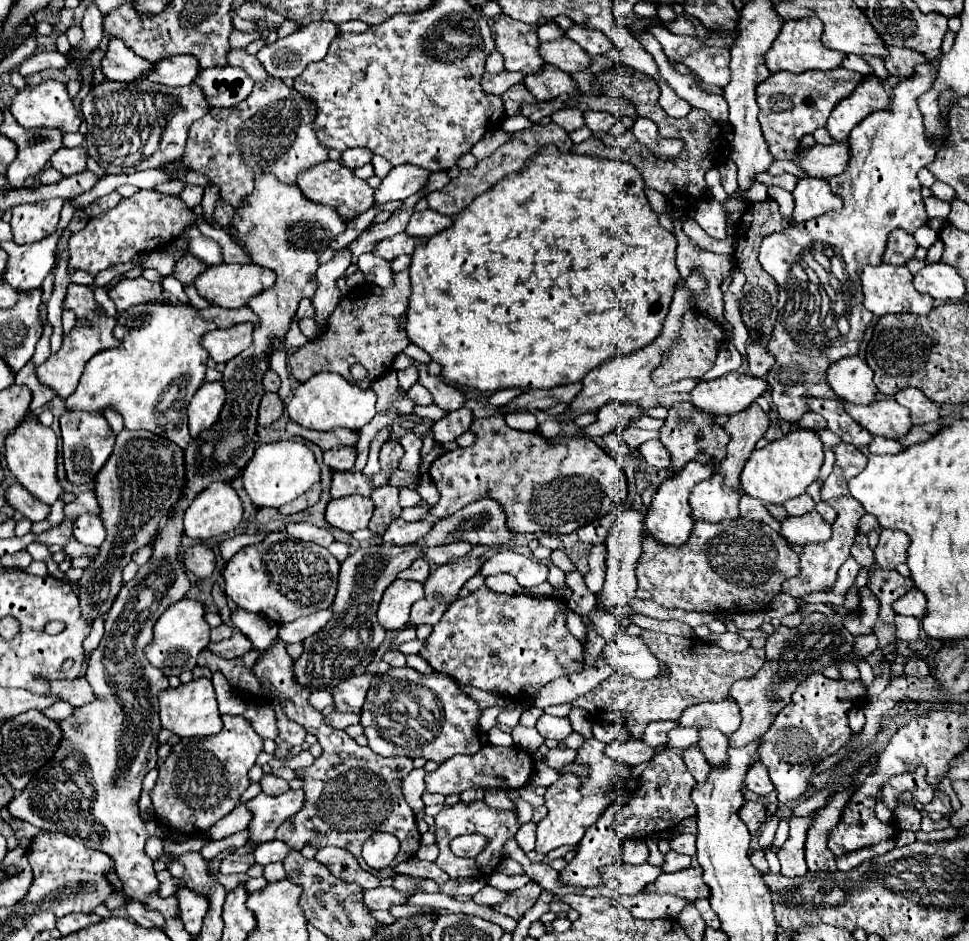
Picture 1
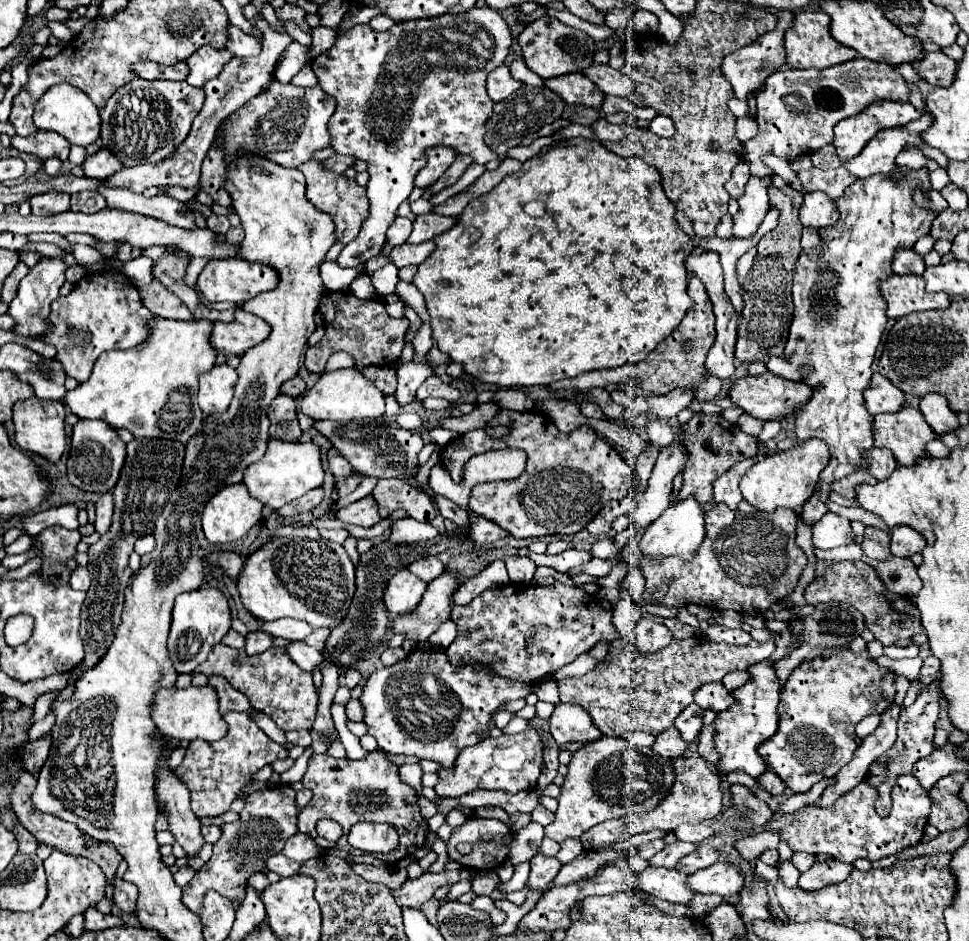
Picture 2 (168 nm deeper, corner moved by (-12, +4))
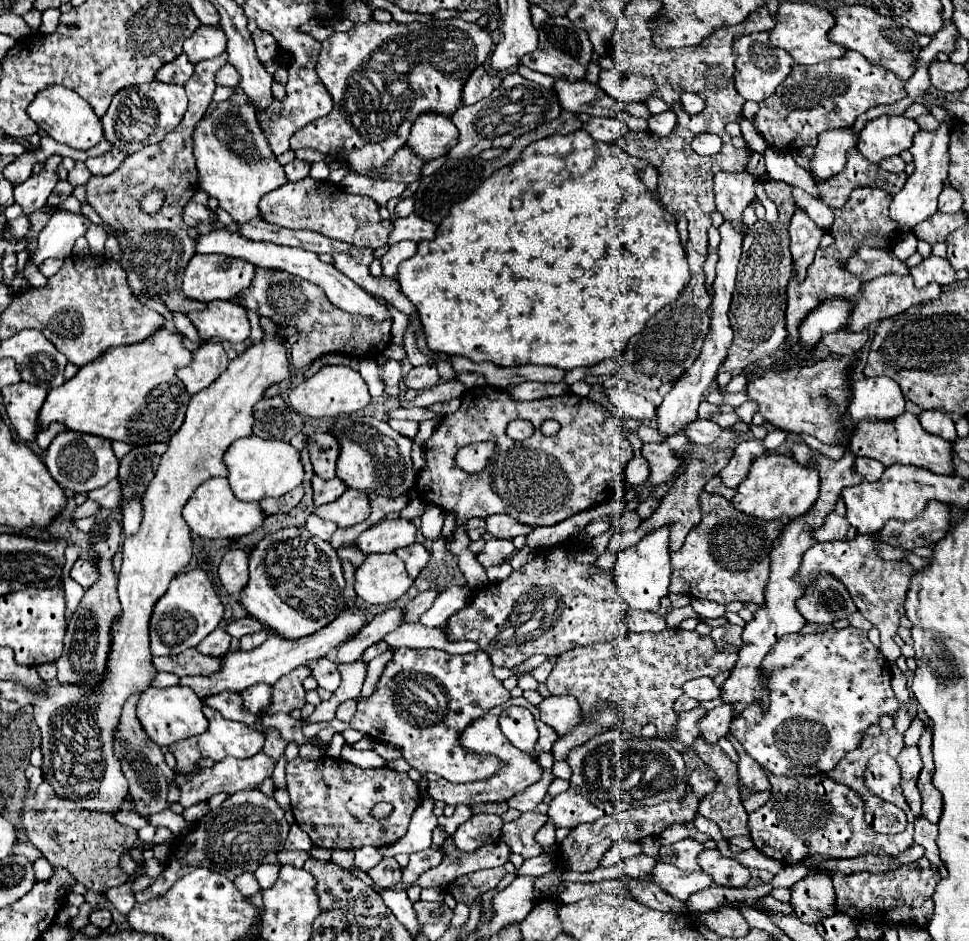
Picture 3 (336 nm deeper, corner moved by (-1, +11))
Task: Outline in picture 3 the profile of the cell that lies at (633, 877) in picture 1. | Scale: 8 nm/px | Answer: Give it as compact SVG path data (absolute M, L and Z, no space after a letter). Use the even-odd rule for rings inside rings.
M658 861L650 873L650 881L656 883L662 891L666 891L670 897L686 901L690 893L706 889L712 885L710 875L704 871L682 871L670 863Z

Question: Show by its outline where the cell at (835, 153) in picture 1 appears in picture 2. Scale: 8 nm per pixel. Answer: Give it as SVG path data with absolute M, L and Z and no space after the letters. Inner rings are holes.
M923 114L919 120L911 122L909 126L881 130L881 132L877 132L877 136L863 148L863 152L861 152L859 156L855 156L853 160L847 160L843 166L845 166L851 174L855 174L857 178L869 178L869 176L873 176L873 174L889 174L889 172L895 170L895 158L897 158L897 154L899 154L907 144L911 144L911 146L920 148L927 158L935 160L940 167L946 169L949 163L948 158L940 150L927 146L921 138L921 132L927 130L929 126L931 126L931 116L929 116L929 114Z

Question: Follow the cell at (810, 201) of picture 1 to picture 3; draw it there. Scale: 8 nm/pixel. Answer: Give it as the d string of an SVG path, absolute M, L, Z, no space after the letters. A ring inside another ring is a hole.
M800 207L792 215L788 231L790 231L790 251L794 255L794 269L796 275L804 279L808 265L814 261L814 253L820 245L824 231Z

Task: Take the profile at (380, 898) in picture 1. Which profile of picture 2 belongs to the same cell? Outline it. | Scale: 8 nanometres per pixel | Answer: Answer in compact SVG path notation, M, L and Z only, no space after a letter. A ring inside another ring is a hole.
M459 868L459 870L443 870L443 872L425 872L421 874L417 880L407 880L405 886L401 886L399 890L393 890L393 898L395 902L405 908L421 908L427 900L433 898L433 892L445 884L455 884L459 880L465 880L469 878L469 870L465 868Z

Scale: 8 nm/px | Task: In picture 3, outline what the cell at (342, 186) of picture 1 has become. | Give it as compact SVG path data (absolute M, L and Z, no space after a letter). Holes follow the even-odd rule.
M304 177L300 181L290 181L276 191L270 191L262 197L262 219L288 227L288 229L310 229L322 233L326 237L346 241L356 247L370 247L378 249L388 243L388 235L392 231L392 221L384 221L378 213L378 205L374 199L366 195L352 195L346 193L342 187Z

